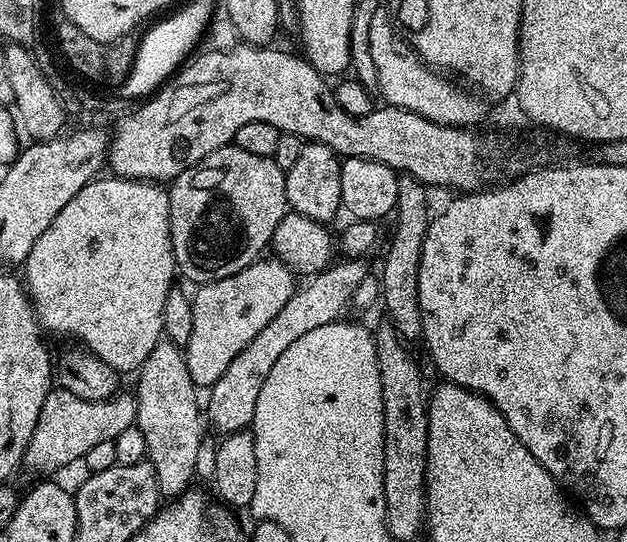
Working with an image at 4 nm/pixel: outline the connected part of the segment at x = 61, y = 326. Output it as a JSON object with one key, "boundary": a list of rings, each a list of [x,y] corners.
{"boundary":[[[107,176],[89,181],[86,187],[82,187],[82,191],[78,191],[78,195],[74,195],[74,199],[70,199],[70,203],[66,203],[66,207],[62,207],[62,211],[58,211],[58,215],[54,215],[54,223],[50,223],[50,227],[46,227],[42,235],[38,235],[38,243],[34,243],[30,255],[22,262],[22,270],[24,269],[22,285],[27,292],[28,300],[32,303],[32,310],[36,313],[36,320],[39,321],[41,330],[49,334],[50,332],[57,333],[60,337],[77,337],[80,340],[77,342],[94,355],[98,355],[102,363],[110,363],[110,367],[114,367],[117,373],[127,375],[131,369],[132,372],[139,370],[146,355],[150,355],[150,351],[154,351],[154,347],[162,340],[163,307],[167,293],[171,291],[177,280],[178,270],[170,239],[170,223],[168,222],[170,203],[167,188],[154,181],[131,181],[125,177]]]}

